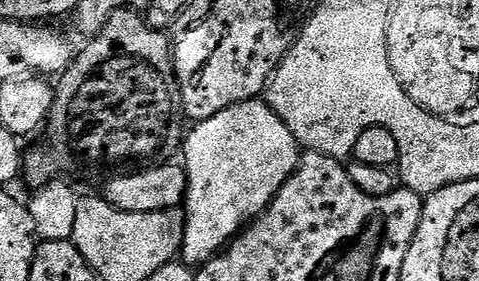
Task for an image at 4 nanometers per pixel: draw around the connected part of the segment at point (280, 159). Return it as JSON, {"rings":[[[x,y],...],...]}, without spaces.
{"rings":[[[252,101],[249,103],[238,103],[232,107],[227,107],[221,113],[217,113],[213,117],[196,122],[194,126],[188,130],[185,142],[181,148],[182,162],[187,170],[187,193],[185,200],[185,222],[183,225],[183,246],[181,248],[182,262],[188,265],[202,265],[210,259],[214,259],[230,244],[236,235],[240,234],[252,221],[259,218],[263,214],[266,207],[273,201],[273,197],[281,189],[281,185],[285,185],[285,181],[299,167],[301,158],[301,148],[297,140],[293,137],[293,133],[289,131],[289,125],[285,125],[285,121],[281,121],[281,117],[277,117],[277,113],[273,113],[273,109],[268,107],[266,102]]]}

